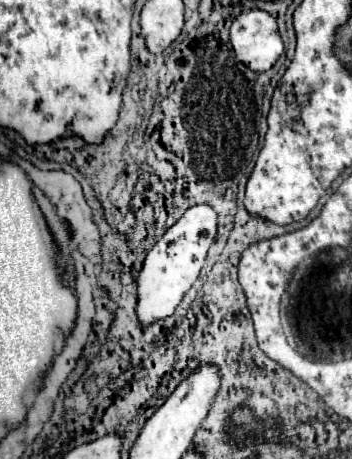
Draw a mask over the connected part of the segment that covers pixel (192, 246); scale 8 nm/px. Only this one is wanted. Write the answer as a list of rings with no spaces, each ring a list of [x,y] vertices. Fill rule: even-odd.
[[[195,204],[153,246],[137,278],[137,292],[139,292],[137,316],[141,324],[147,326],[155,320],[161,320],[173,314],[177,304],[183,300],[183,294],[197,280],[199,270],[203,268],[203,262],[205,262],[207,250],[215,240],[215,234],[217,234],[217,212],[209,204]]]

